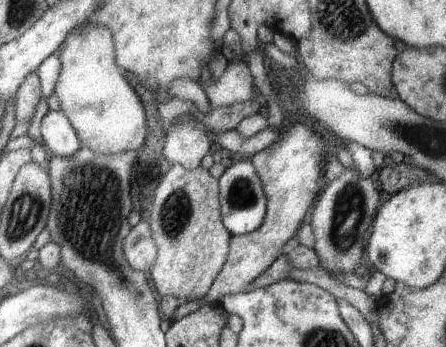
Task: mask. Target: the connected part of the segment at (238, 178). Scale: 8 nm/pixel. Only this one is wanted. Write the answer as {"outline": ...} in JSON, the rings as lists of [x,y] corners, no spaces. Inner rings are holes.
{"outline":[[[247,159],[235,161],[218,179],[220,185],[220,210],[223,223],[233,236],[255,231],[264,222],[266,195],[253,162]]]}

